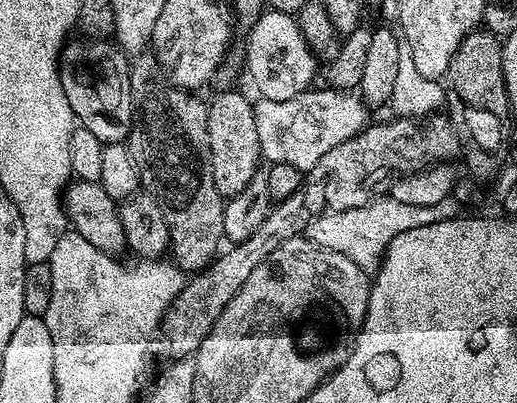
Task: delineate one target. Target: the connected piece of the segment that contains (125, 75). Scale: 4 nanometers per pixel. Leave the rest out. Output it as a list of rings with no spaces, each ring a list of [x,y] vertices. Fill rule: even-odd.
[[[106,37],[71,38],[63,46],[58,76],[75,120],[103,143],[121,143],[134,123],[130,88],[131,60],[117,42]]]

